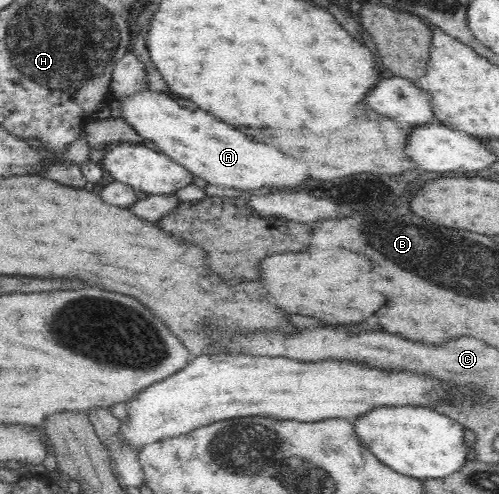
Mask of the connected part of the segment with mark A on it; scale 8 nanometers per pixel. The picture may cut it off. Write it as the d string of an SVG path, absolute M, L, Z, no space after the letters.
M146 88L131 95L113 97L113 100L119 103L119 118L144 139L151 139L169 159L208 183L243 191L258 190L263 185L293 189L307 181L307 163L287 157L269 145L259 145L202 109L190 111L179 106L170 93Z

